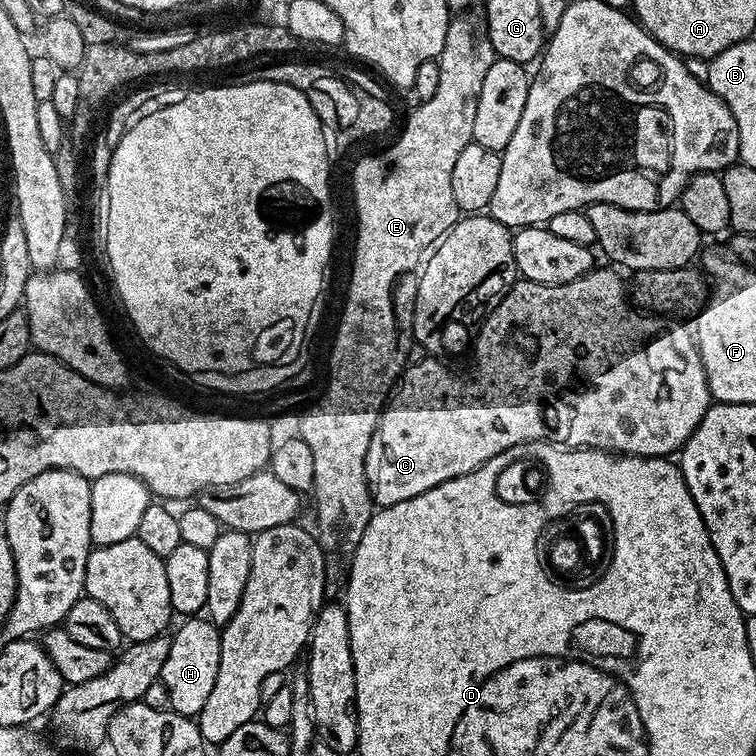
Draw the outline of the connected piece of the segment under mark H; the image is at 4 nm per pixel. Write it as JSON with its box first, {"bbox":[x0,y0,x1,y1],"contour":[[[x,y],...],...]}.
{"bbox":[159,618,221,718],"contour":[[[188,618],[183,623],[186,629],[191,630],[189,637],[187,640],[173,638],[170,642],[170,654],[166,654],[159,683],[164,684],[168,691],[167,707],[171,711],[196,718],[214,688],[214,678],[218,678],[221,629],[207,618]]]}

